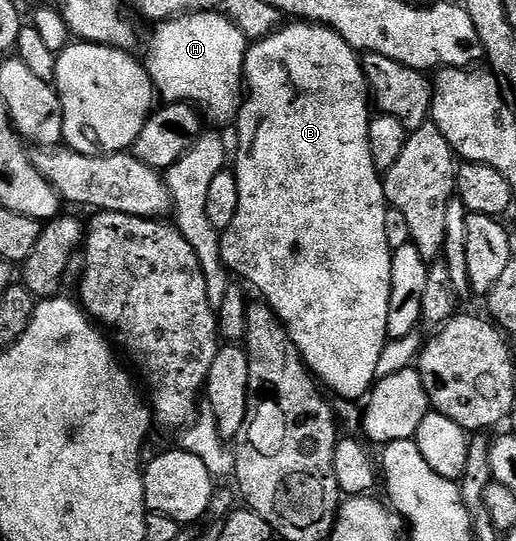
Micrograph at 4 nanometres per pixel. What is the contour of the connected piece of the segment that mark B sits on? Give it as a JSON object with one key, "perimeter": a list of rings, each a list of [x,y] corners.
{"perimeter":[[[290,22],[290,25],[288,24],[289,23],[279,27],[262,40],[253,41],[246,51],[244,99],[236,121],[236,129],[238,128],[238,165],[233,165],[232,168],[234,175],[238,177],[240,206],[236,210],[236,218],[232,218],[232,226],[228,226],[221,233],[222,261],[225,264],[225,267],[229,269],[235,277],[237,277],[237,275],[243,276],[243,278],[246,279],[260,295],[262,295],[259,297],[261,297],[265,303],[269,304],[271,310],[282,319],[282,325],[288,330],[292,342],[298,347],[298,353],[302,356],[303,362],[306,364],[306,367],[310,369],[311,373],[313,373],[327,389],[330,387],[336,395],[342,396],[338,398],[341,398],[346,402],[354,402],[357,401],[357,396],[365,397],[370,389],[374,387],[380,376],[378,367],[382,364],[382,351],[385,350],[386,344],[388,345],[386,331],[388,330],[388,302],[390,301],[390,283],[392,282],[392,243],[390,244],[390,236],[386,233],[386,212],[388,213],[386,190],[383,177],[376,170],[376,166],[372,162],[372,150],[368,146],[368,126],[372,119],[372,97],[368,91],[366,75],[362,69],[362,61],[359,53],[355,52],[352,46],[348,46],[348,42],[344,42],[344,38],[340,38],[340,34],[336,34],[331,28],[326,28],[322,24],[311,24],[309,22]]]}

